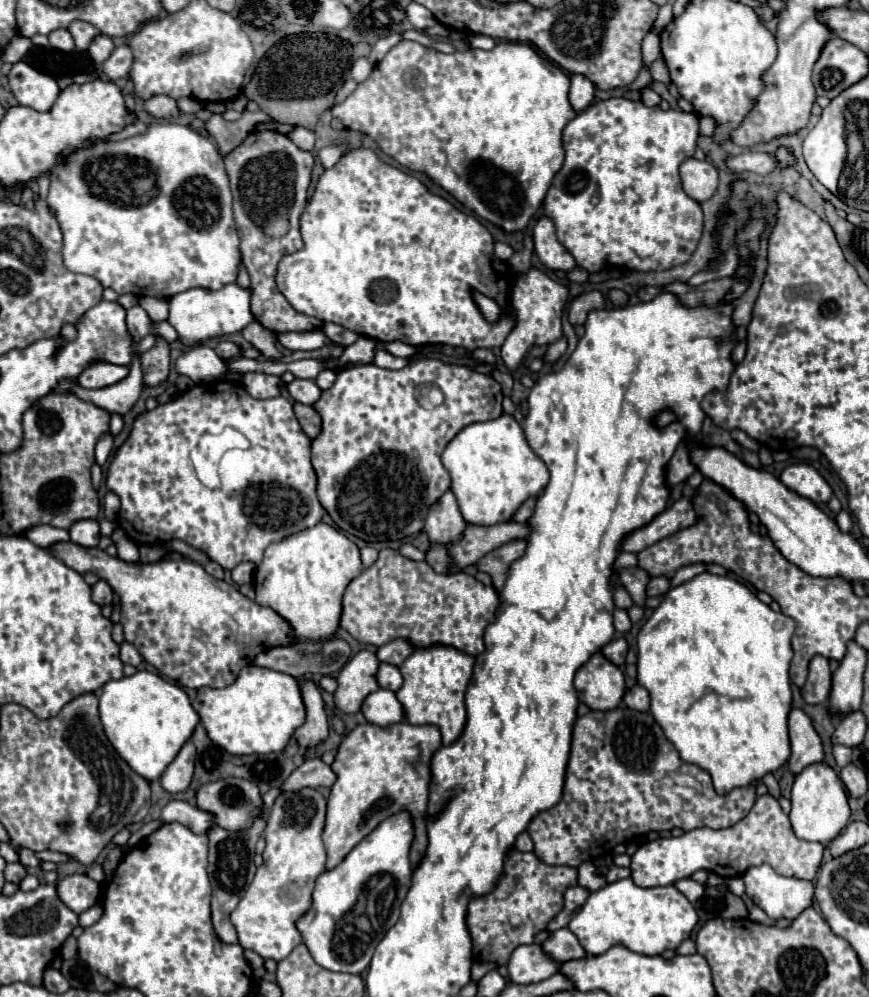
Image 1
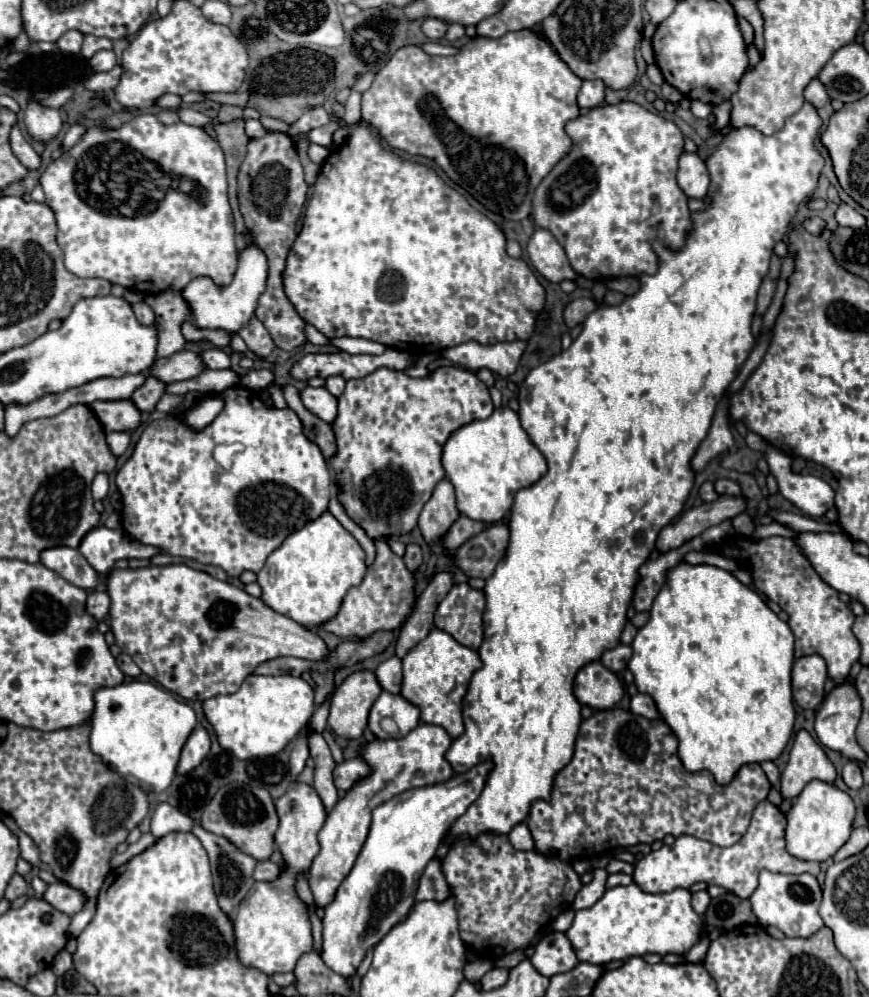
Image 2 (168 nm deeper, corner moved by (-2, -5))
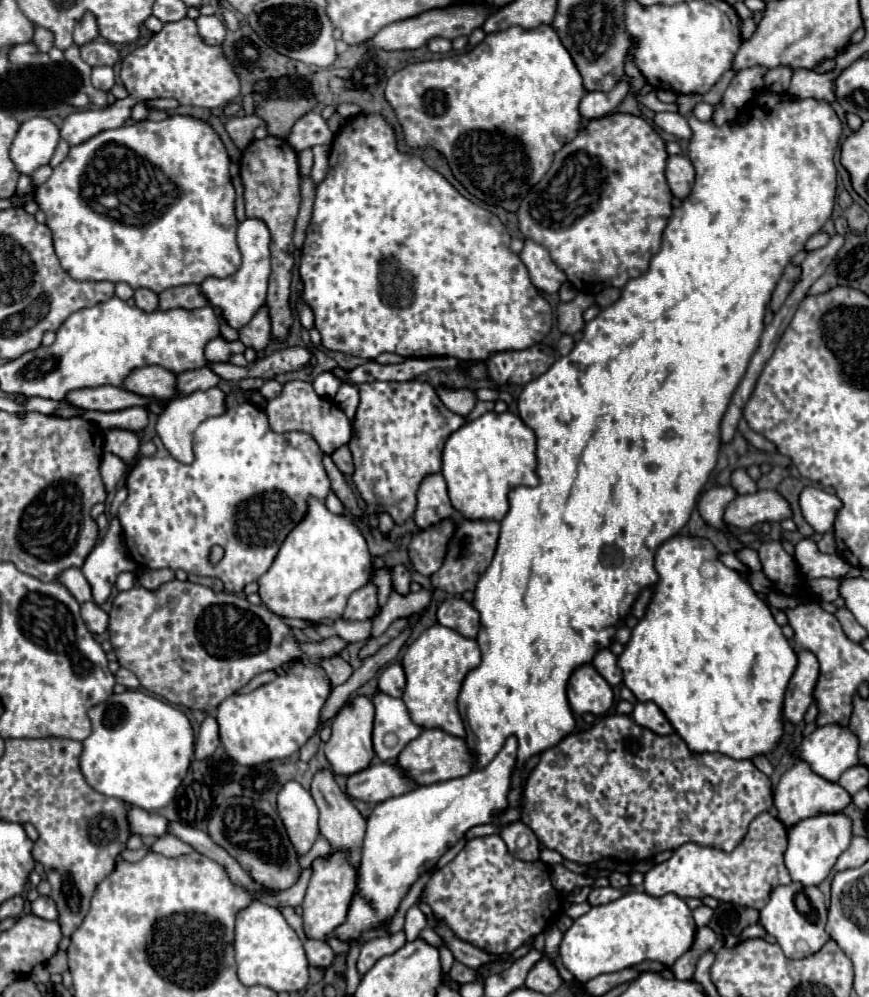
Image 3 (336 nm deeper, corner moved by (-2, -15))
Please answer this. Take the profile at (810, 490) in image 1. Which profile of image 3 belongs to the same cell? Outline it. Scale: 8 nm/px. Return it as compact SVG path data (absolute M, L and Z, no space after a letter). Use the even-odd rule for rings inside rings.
M809 485L799 495L799 507L803 511L805 521L817 533L827 533L833 531L833 521L841 507L841 501L837 495L825 493L823 489Z

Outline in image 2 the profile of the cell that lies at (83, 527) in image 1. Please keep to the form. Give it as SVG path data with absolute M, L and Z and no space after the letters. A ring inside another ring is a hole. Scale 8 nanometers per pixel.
M109 527L91 529L83 537L79 551L99 575L111 573L119 559L151 559L159 553L155 547L143 545L135 539L131 541L127 533Z

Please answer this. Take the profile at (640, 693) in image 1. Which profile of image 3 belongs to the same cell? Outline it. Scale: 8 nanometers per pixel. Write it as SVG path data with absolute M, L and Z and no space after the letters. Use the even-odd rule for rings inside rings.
M651 701L649 703L635 703L635 709L633 709L631 717L633 717L635 723L639 723L645 729L655 731L657 735L669 735L669 733L673 733L673 727L665 719L663 711L655 703L651 703Z

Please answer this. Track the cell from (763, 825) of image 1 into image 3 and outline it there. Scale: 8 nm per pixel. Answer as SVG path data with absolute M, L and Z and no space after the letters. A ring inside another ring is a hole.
M761 813L751 821L745 839L735 851L725 853L713 847L685 843L673 851L671 859L657 863L645 873L643 889L651 897L675 893L683 899L687 897L703 899L709 895L725 903L763 909L767 903L767 895L773 887L791 883L789 871L783 863L785 849L787 849L787 829L779 819L771 817L769 813Z

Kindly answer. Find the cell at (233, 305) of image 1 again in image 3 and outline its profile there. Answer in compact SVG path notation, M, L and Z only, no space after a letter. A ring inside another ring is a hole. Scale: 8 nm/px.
M245 219L239 229L237 229L237 245L243 257L243 263L239 271L231 277L217 279L217 277L207 277L201 283L201 291L207 297L211 307L221 309L221 317L227 321L229 327L239 329L245 327L253 315L265 305L265 295L267 295L267 283L271 275L271 265L269 265L269 231L263 221L259 219Z

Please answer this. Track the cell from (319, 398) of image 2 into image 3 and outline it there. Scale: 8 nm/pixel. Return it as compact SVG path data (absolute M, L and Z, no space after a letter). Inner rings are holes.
M289 381L283 385L283 391L279 397L267 401L265 413L269 419L269 427L275 433L285 433L285 431L303 431L309 433L321 447L323 453L331 455L337 447L347 445L351 437L351 427L349 419L339 411L337 403L331 399L323 399L313 391L313 385L307 381Z

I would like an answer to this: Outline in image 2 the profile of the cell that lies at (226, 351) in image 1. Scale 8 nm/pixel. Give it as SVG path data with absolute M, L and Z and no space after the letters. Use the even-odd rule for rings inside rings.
M217 347L205 349L199 357L201 357L201 361L207 369L229 369L229 365L231 365L229 355L223 349L217 349Z

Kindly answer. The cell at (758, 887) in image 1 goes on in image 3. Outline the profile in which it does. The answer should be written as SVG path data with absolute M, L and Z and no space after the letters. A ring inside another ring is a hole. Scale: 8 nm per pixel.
M789 883L775 887L769 895L767 905L759 911L757 923L777 939L779 947L789 959L801 959L813 955L829 939L829 935L825 933L827 923L825 897L817 887L809 887L803 883Z

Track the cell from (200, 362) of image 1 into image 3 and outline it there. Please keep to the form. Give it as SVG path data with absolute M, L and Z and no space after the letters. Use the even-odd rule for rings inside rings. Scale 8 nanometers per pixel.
M149 365L135 369L127 379L125 379L125 389L135 391L137 395L145 397L157 397L163 401L171 401L179 395L177 389L177 375L165 367L159 365Z

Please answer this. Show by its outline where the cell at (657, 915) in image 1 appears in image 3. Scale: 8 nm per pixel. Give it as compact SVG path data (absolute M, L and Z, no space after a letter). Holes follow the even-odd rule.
M629 891L607 905L591 907L585 915L575 919L573 925L563 935L559 955L563 965L575 975L575 979L587 981L593 979L595 975L615 973L641 961L661 961L665 965L671 965L693 945L693 939L695 939L695 921L691 917L691 909L681 897L671 893L663 897L651 897L643 891Z

